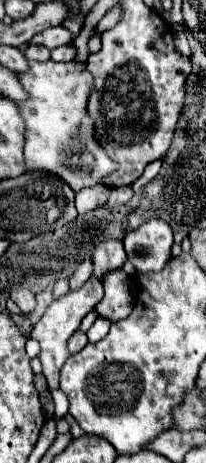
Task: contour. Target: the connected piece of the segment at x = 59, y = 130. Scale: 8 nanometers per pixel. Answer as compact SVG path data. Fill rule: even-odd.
M29 60L29 70L25 74L17 74L17 78L21 78L21 86L25 86L25 92L29 94L29 102L17 102L21 116L25 118L23 154L25 154L27 172L29 170L45 170L49 174L57 174L57 178L67 182L73 192L79 192L83 188L97 186L101 182L101 178L105 178L113 170L117 170L117 164L105 154L105 150L101 150L101 146L97 146L97 140L93 134L93 120L89 118L89 112L87 112L87 100L89 100L89 94L93 92L93 76L87 72L85 64L53 62L53 60L47 60L47 62ZM85 152L93 154L96 159L96 169L89 171L89 174L81 168L75 168L73 160L69 160L69 158L85 154Z

